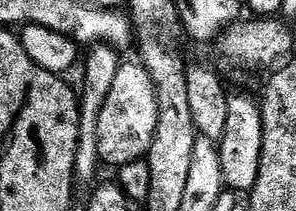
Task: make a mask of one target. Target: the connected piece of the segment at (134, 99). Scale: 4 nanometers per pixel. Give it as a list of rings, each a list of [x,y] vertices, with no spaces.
[[[143,62],[123,63],[118,66],[118,77],[114,77],[114,86],[102,105],[98,119],[98,139],[100,158],[113,169],[124,167],[136,159],[147,156],[160,120],[160,102],[154,81]]]

